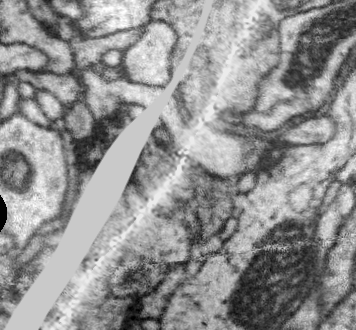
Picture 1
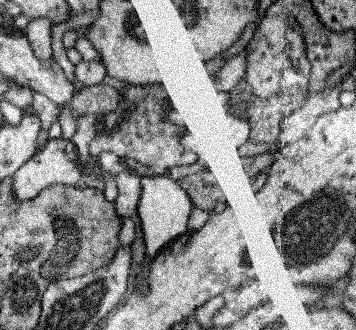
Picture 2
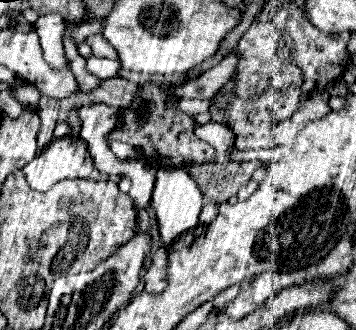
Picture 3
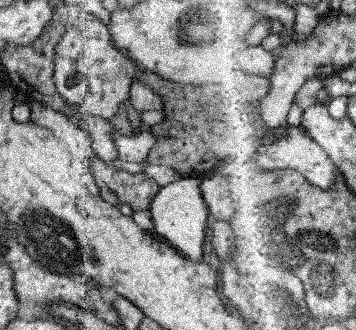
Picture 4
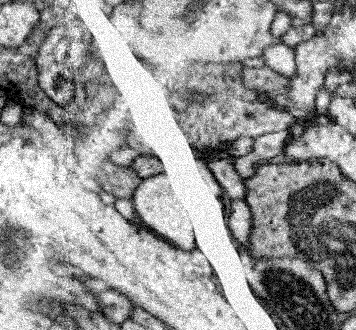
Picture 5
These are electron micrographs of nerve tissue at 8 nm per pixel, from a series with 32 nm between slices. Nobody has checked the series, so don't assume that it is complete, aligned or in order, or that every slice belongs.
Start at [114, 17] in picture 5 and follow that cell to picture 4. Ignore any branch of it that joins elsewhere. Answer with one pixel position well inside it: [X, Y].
[197, 41]

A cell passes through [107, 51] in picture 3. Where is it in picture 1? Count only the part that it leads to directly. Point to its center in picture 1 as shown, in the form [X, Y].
[30, 108]

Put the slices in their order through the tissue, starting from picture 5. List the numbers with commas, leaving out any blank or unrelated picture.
5, 4, 2, 3, 1

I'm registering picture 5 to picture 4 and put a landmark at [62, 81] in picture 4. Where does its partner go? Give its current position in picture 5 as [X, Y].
[49, 83]

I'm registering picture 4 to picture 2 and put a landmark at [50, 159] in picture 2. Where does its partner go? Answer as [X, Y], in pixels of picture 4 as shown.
[296, 146]

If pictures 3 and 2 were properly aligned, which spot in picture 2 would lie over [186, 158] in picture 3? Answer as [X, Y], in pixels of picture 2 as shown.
[170, 166]

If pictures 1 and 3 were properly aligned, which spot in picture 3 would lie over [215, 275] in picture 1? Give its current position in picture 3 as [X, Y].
[291, 170]

